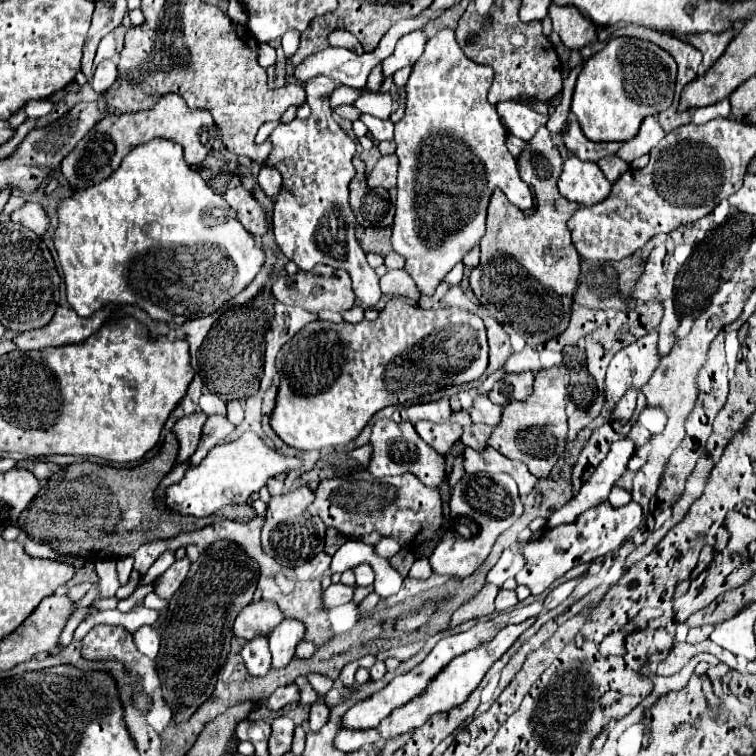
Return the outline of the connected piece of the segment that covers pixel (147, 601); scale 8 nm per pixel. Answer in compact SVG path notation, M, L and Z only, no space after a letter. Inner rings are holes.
M151 592L144 598L144 605L150 609L154 609L157 611L165 610L168 607L168 601L163 600L155 593Z

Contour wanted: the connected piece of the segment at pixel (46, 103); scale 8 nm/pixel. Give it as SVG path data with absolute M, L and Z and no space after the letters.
M49 99L31 100L25 105L27 117L33 117L33 119L47 115L51 109L53 109L53 103Z

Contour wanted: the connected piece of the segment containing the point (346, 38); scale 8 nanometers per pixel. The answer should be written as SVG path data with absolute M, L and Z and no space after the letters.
M335 31L335 33L331 33L329 41L331 41L331 45L335 45L335 47L345 47L345 49L351 49L351 51L355 51L355 53L363 53L361 43L359 43L351 33L347 33L347 31Z

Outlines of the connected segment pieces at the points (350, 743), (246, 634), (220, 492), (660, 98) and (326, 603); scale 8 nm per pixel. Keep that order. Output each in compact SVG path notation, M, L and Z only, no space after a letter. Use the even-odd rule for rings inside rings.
M527 619L525 623L519 623L519 625L511 625L507 629L501 629L493 639L485 641L483 645L455 657L447 667L443 667L427 685L427 689L423 693L419 693L415 699L411 699L409 703L405 703L403 707L397 707L393 709L393 713L389 717L385 717L377 727L373 729L365 729L365 731L349 731L349 729L341 729L333 741L335 749L343 751L343 753L351 753L351 751L357 751L361 749L363 745L377 745L377 743L383 743L387 741L389 737L395 737L395 735L401 735L401 733L407 733L407 731L413 731L417 729L419 725L423 725L433 713L439 713L439 711L447 711L447 709L453 709L457 705L461 705L475 689L477 685L481 683L483 675L487 673L487 669L515 643L515 639L529 627L533 625L535 619Z
M251 601L247 607L243 607L233 623L233 633L243 639L255 637L255 633L271 633L275 625L283 621L279 607L275 601Z
M245 433L237 441L213 447L207 457L193 469L187 469L185 477L165 489L165 509L177 515L209 517L217 509L231 503L245 503L251 493L259 491L273 475L287 473L301 465L299 459L281 455L269 449L255 433Z
M635 37L611 39L599 53L591 55L575 85L571 111L589 141L629 141L647 115L665 111L673 101L677 65L673 57L651 41Z
M343 583L331 584L322 594L322 603L326 610L332 610L353 599L355 587Z

